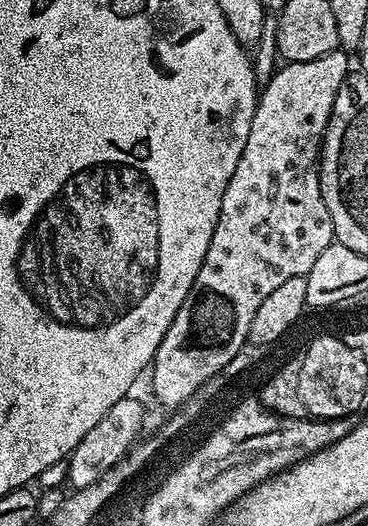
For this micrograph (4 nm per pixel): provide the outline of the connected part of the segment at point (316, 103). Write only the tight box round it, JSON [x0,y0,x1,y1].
[149,51,349,407]

